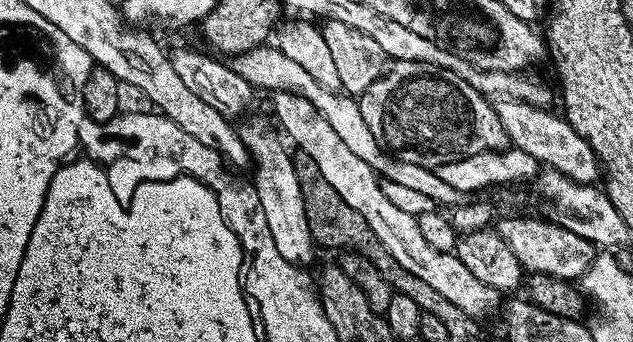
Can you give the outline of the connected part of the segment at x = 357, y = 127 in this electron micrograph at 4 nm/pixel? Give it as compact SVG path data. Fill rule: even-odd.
M263 44L252 48L250 51L243 52L240 56L233 59L232 67L235 72L240 77L246 79L253 89L260 90L262 88L266 92L294 92L306 98L326 118L327 122L329 122L330 126L337 133L338 138L341 138L342 142L362 162L366 162L371 169L374 169L381 179L401 183L402 186L411 187L415 191L421 191L422 194L425 194L438 206L455 205L454 207L457 207L465 203L466 194L453 186L447 185L439 173L431 167L425 164L412 163L409 160L394 155L387 149L383 149L367 126L366 120L362 116L360 103L353 95L337 92L322 86L316 78L311 77L302 66L299 66L298 62L292 58L287 58L286 54L283 54L278 46L270 45Z

